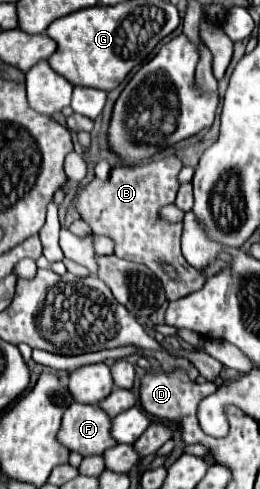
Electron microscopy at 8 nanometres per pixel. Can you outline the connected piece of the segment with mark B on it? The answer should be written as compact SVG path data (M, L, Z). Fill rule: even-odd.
M175 155L163 157L159 161L149 161L149 163L139 163L139 165L115 165L111 167L109 179L93 179L89 181L77 195L75 207L81 219L91 227L95 235L105 235L111 237L115 243L115 255L127 261L143 263L153 271L153 274L165 289L165 295L169 301L181 299L193 291L199 291L205 285L203 269L191 267L185 257L181 255L181 223L171 223L159 215L161 207L169 205L175 201L179 183L177 175L181 171L181 159ZM159 261L171 263L179 277L171 279L167 277Z

